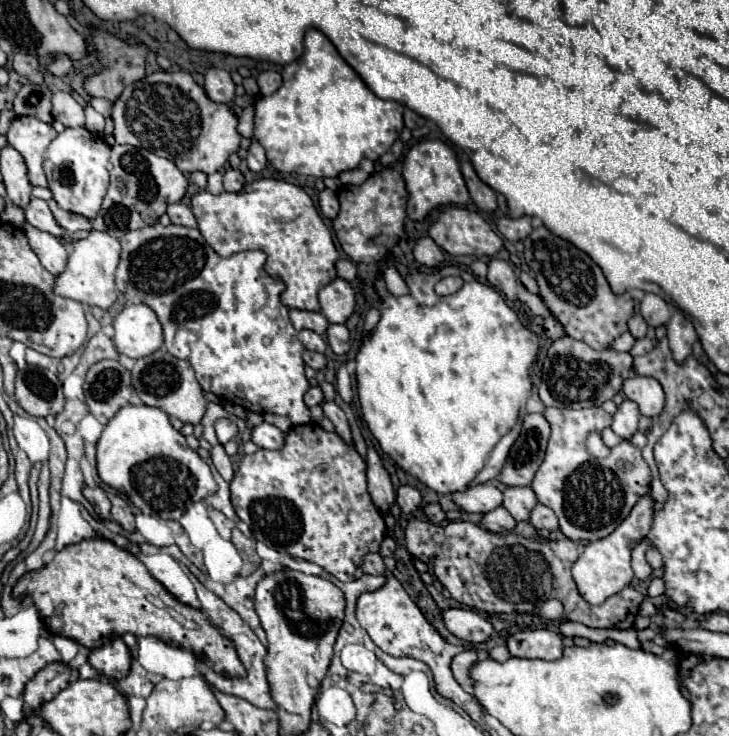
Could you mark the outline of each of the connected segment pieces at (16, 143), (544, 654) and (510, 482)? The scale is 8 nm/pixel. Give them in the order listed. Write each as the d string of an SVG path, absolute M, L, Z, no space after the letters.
M17 116L11 122L5 138L23 156L27 164L27 176L33 186L47 186L43 172L43 154L55 136L57 132L53 126L33 116Z
M523 630L507 640L509 652L515 658L539 658L539 660L559 660L563 656L561 634L553 630Z
M525 414L521 436L513 444L499 480L505 486L531 486L537 468L543 462L551 428L543 414Z

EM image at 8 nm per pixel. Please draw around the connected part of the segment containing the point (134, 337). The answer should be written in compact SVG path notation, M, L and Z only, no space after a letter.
M127 304L115 318L113 344L119 354L145 358L161 348L163 328L147 304Z

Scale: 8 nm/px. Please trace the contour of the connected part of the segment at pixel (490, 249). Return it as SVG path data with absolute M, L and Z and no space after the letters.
M451 206L429 228L435 244L453 256L495 256L503 248L503 240L477 214Z

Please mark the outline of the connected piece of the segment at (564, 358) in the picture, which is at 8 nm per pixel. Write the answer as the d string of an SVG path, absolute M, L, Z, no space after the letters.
M563 336L551 344L547 350L547 358L543 362L543 380L539 386L539 398L545 406L555 408L591 408L601 406L605 400L611 400L617 392L621 392L623 382L631 376L633 358L629 352L605 350L597 352L589 348L585 342Z

